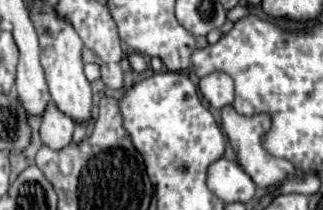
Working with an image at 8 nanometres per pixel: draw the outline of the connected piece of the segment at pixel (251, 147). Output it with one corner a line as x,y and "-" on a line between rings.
231,104
225,106
221,110
221,120
223,120
223,128
227,132
227,138
231,140
237,158
239,158
239,166
251,176
251,180
259,186
259,188
269,188
269,186
277,186
281,184
287,176
295,174
295,166
289,160
283,158
275,158
269,152
263,150
261,146
261,134
267,132
267,128
271,126
271,116
261,112
261,114
253,114
253,116
243,116
239,114

